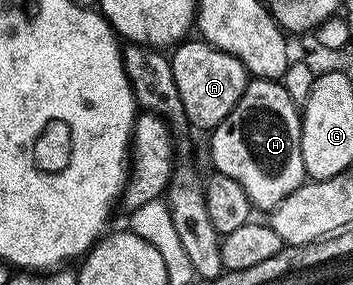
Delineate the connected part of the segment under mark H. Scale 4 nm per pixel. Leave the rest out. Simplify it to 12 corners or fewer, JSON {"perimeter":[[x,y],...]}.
{"perimeter":[[248,80],[210,134],[214,168],[256,210],[307,177],[301,109]]}

